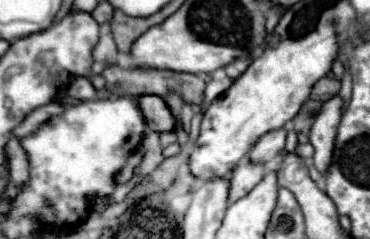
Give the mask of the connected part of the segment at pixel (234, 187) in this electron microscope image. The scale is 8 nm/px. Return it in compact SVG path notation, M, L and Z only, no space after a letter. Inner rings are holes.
M243 160L237 168L233 168L229 178L229 204L247 196L261 180L263 164L249 164L249 160Z

